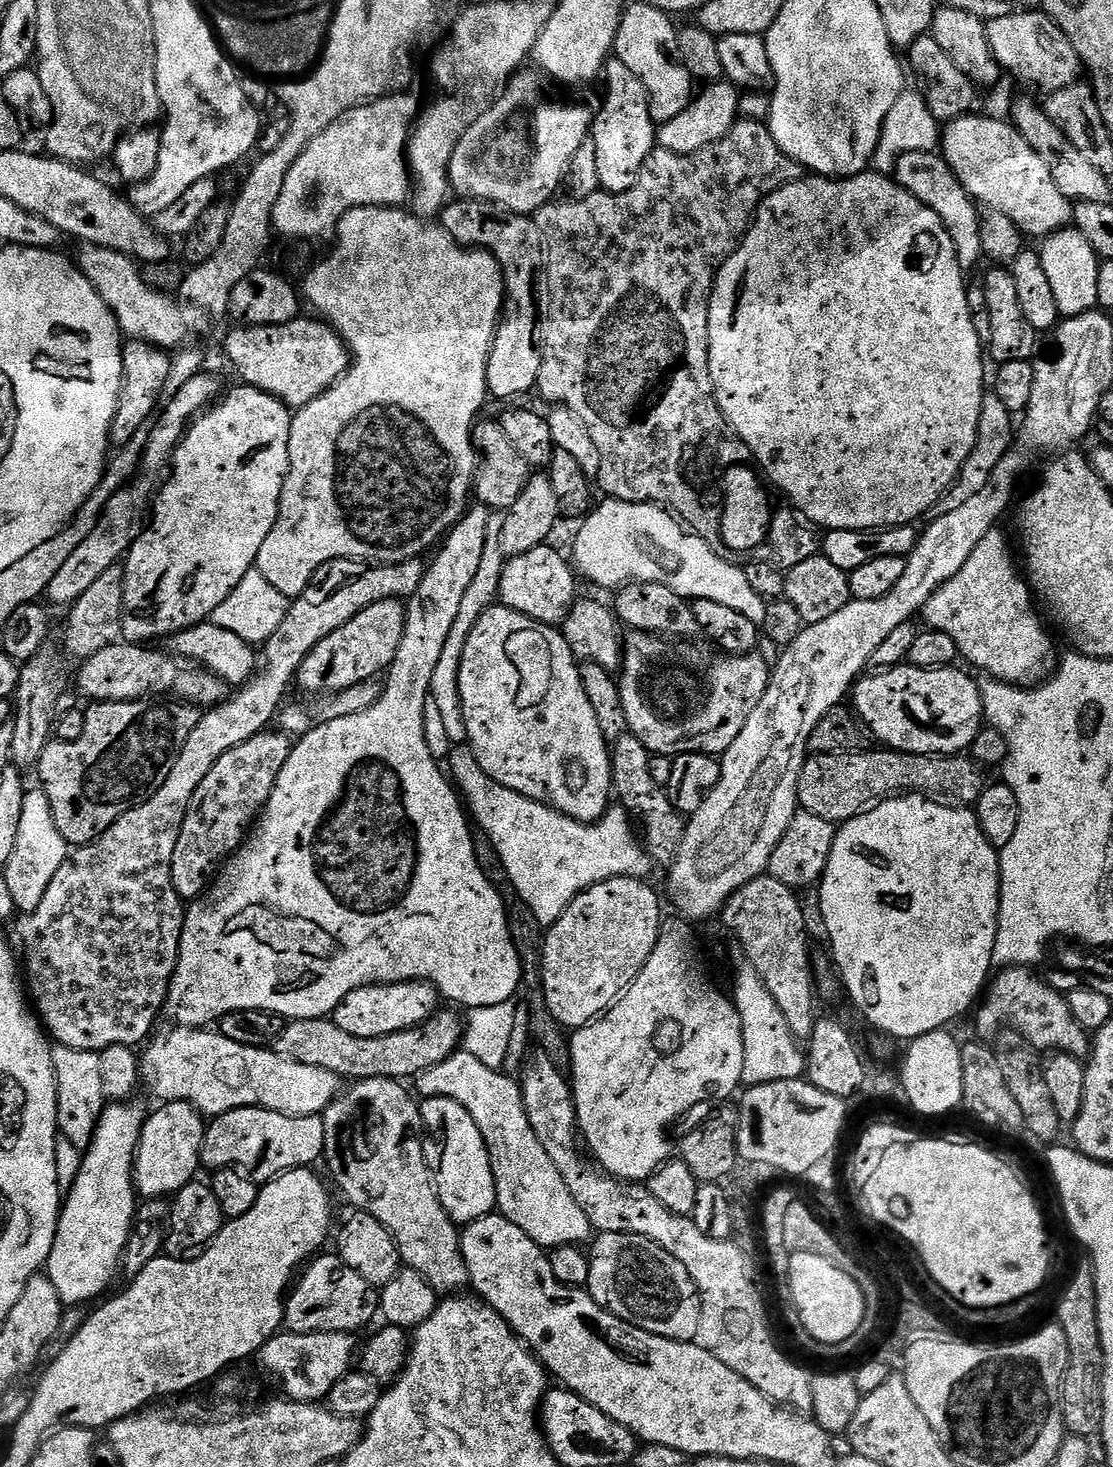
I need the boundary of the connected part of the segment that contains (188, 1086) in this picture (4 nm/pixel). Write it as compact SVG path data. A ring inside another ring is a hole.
M172 1026L169 1027L169 1029L169 1032L157 1031L155 1035L147 1041L146 1047L143 1049L145 1052L142 1052L140 1056L140 1074L143 1087L148 1087L149 1090L157 1096L157 1101L167 1102L170 1100L181 1100L187 1104L193 1104L201 1114L208 1118L221 1116L222 1113L229 1112L235 1108L265 1108L271 1112L286 1114L287 1116L318 1116L323 1113L324 1109L332 1105L332 1101L336 1099L338 1093L341 1091L341 1077L335 1076L330 1070L322 1070L318 1066L306 1066L302 1062L294 1062L290 1058L282 1058L278 1053L268 1048L251 1048L245 1044L230 1042L230 1038L226 1038L218 1030L201 1030L199 1028L182 1028L179 1026Z

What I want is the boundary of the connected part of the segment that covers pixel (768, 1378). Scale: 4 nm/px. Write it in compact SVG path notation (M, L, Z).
M544 1051L534 1052L522 1064L524 1080L520 1093L524 1099L526 1118L530 1118L530 1126L534 1134L538 1134L538 1142L542 1142L546 1154L550 1154L550 1162L558 1166L558 1174L562 1174L562 1182L566 1182L566 1190L574 1194L574 1202L582 1206L582 1214L590 1218L593 1233L638 1234L674 1254L674 1258L686 1266L700 1292L700 1347L714 1354L718 1362L726 1362L730 1370L746 1378L746 1382L777 1404L801 1414L811 1413L812 1376L776 1349L768 1320L764 1317L764 1296L756 1285L756 1268L748 1261L747 1254L732 1240L706 1238L706 1234L694 1226L691 1216L679 1216L666 1210L666 1206L662 1206L662 1202L658 1202L658 1198L654 1198L643 1183L609 1176L593 1163L582 1151L569 1077L554 1066Z

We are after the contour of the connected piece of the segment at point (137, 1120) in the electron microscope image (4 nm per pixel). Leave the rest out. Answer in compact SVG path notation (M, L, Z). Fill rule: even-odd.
M112 1102L105 1107L98 1118L98 1126L94 1130L92 1140L83 1149L80 1169L72 1180L72 1189L67 1189L66 1199L60 1209L58 1230L54 1234L54 1246L50 1250L50 1258L46 1265L46 1274L50 1282L54 1282L54 1290L58 1290L58 1298L65 1306L84 1306L87 1300L95 1296L103 1297L108 1283L118 1276L118 1265L128 1244L128 1236L132 1233L136 1213L138 1211L138 1193L132 1180L132 1167L136 1161L136 1147L142 1134L142 1126L146 1119L146 1111L140 1104L133 1102Z

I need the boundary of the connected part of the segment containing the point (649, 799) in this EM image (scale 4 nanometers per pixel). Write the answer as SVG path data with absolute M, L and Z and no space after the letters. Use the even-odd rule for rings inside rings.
M625 734L611 745L610 755L612 758L612 786L615 799L631 814L637 821L644 823L644 832L648 835L646 848L657 861L660 860L664 866L671 865L672 858L676 854L676 847L684 836L686 827L685 817L670 802L667 787L658 783L658 777L652 770L653 757L646 746L631 734Z

